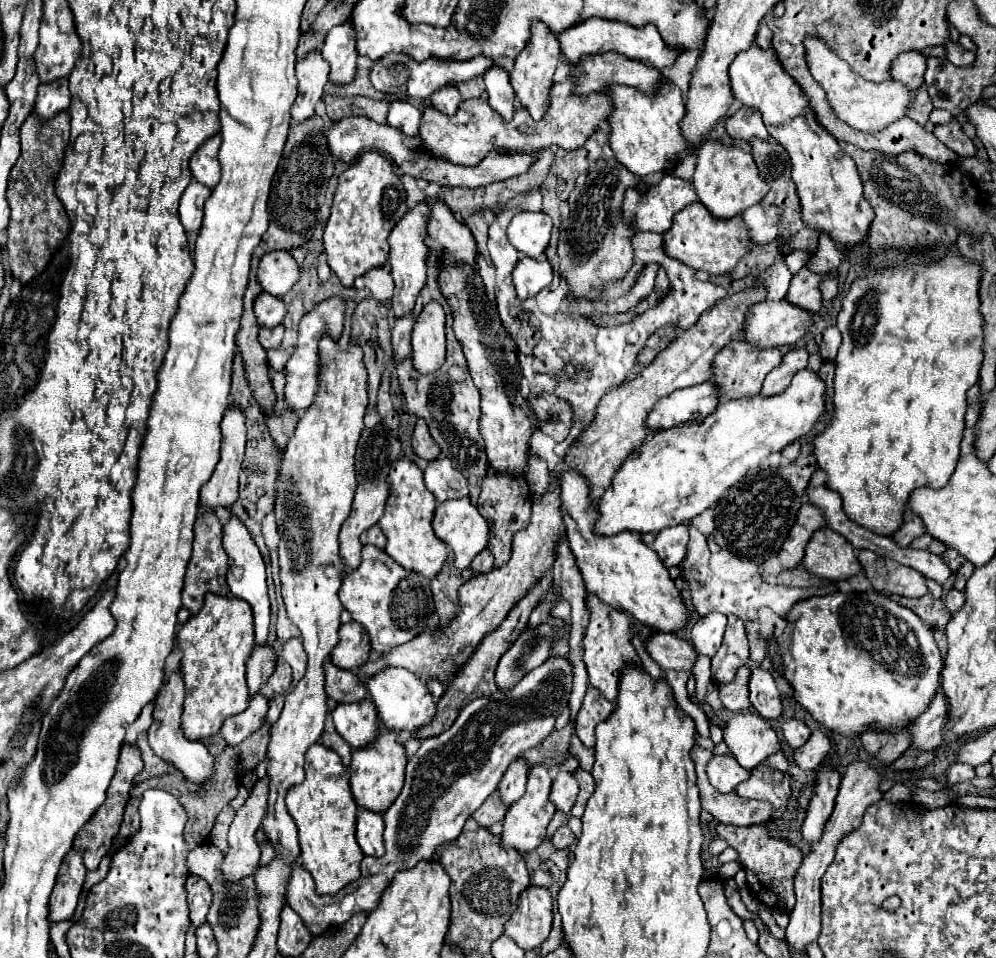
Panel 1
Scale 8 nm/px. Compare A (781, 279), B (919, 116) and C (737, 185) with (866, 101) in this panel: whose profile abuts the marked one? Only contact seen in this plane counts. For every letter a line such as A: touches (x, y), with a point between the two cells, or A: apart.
A: apart
B: touches (911, 103)
C: apart

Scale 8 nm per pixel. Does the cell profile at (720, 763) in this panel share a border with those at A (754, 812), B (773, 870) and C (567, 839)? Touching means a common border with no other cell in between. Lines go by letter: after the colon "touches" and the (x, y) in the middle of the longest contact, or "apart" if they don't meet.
A: touches (711, 783)
B: apart
C: apart

